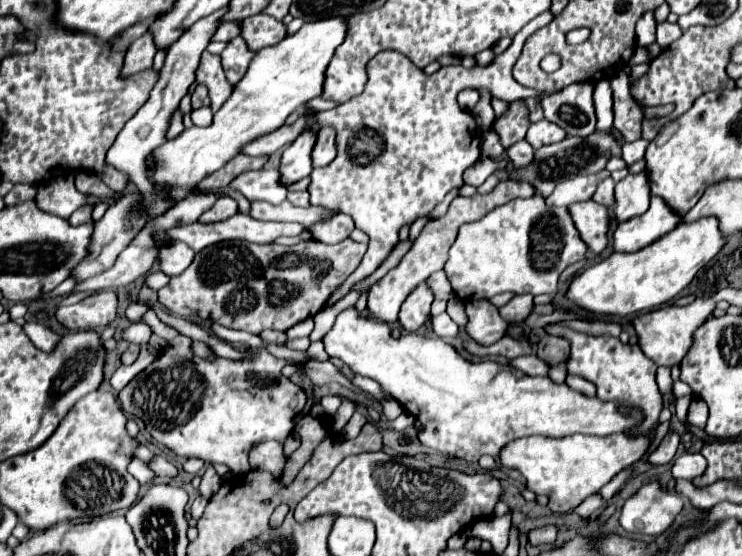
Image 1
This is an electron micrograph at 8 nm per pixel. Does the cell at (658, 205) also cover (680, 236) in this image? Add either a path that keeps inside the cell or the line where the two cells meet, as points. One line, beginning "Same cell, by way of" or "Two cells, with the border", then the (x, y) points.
Two cells, with the border (614, 252), (637, 252), (658, 240), (664, 234), (674, 230), (680, 223)

